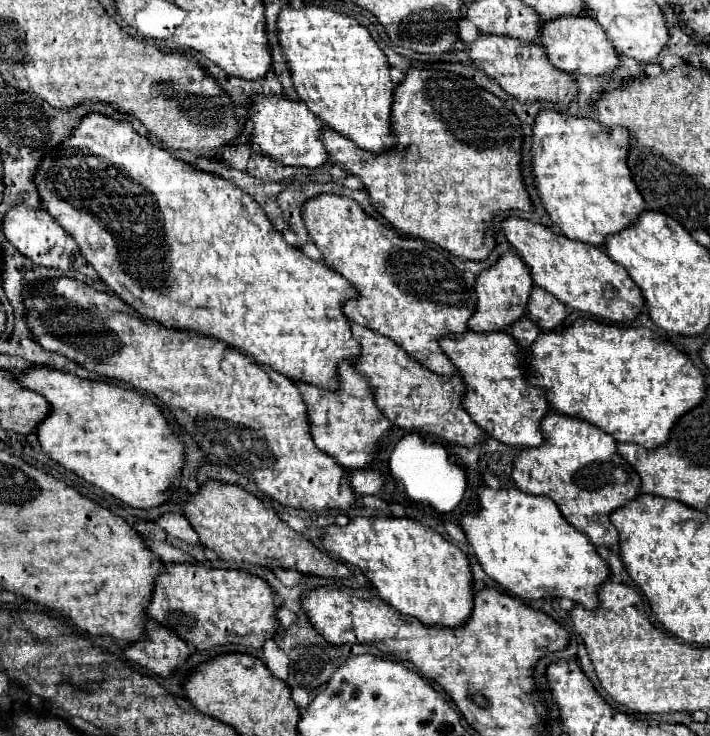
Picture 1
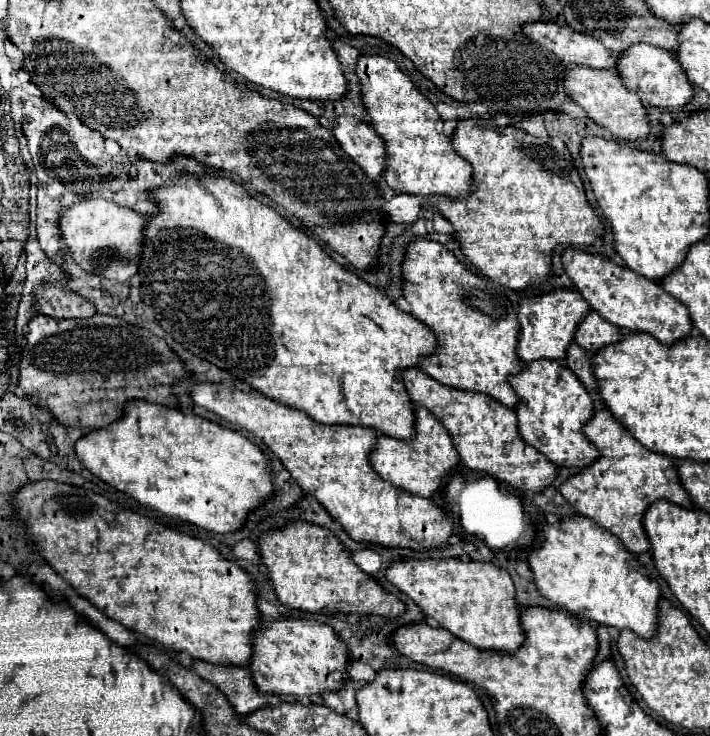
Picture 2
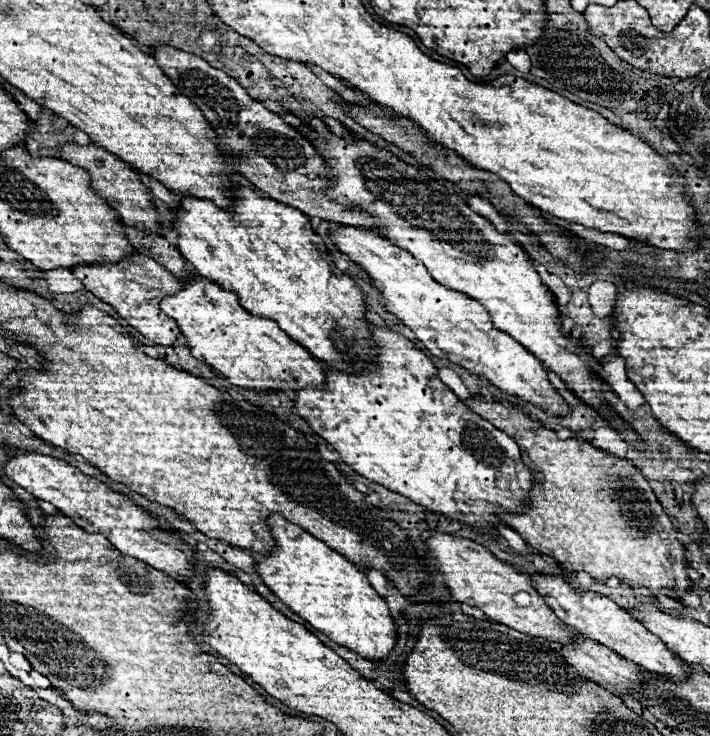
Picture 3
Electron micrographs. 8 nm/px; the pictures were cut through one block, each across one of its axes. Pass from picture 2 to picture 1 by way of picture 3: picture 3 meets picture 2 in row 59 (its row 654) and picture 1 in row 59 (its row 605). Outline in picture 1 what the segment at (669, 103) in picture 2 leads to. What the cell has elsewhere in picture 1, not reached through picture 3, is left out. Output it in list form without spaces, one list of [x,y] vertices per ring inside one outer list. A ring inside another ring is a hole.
[[[560,16],[554,20],[546,20],[540,30],[540,42],[546,50],[550,64],[568,74],[600,76],[618,66],[618,54],[614,46],[610,46],[604,30],[588,16]]]

